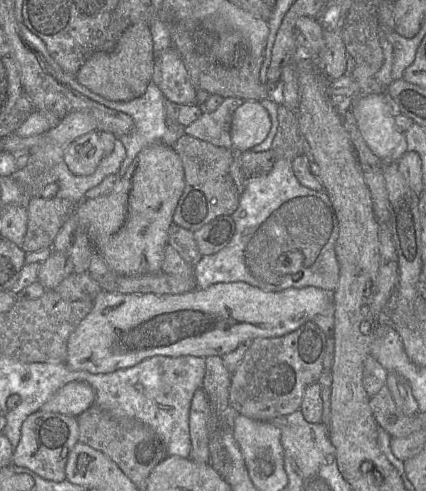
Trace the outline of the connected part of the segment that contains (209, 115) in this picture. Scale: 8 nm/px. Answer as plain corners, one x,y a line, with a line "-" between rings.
224,98
214,112
203,112
192,124
184,128
184,134
208,142
217,147
233,150
231,123
233,114
244,100

